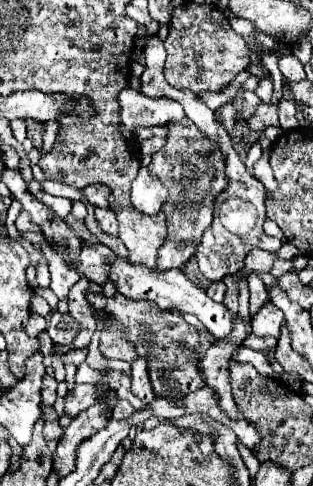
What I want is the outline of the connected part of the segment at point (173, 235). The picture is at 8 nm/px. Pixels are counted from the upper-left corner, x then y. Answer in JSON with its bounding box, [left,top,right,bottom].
[148,120,226,270]

